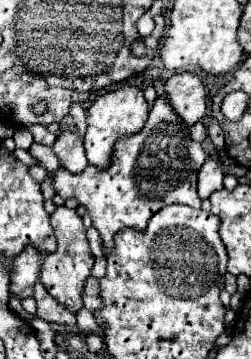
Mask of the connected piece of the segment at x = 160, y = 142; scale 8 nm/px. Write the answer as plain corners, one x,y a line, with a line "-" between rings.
159,97
155,101
153,109
149,111
149,121
145,123
143,131
117,141
115,153
113,153
113,163
111,163
109,169
97,171
95,167
89,165
83,173
77,173
77,175
67,173
61,167
57,171
49,169
49,173
53,173
55,193
61,195
63,199
75,199
79,205
83,205
87,209
89,217
91,217
93,227
99,231
103,249
113,251
113,235
117,231
121,231
121,229
145,231
151,215
157,213
159,209
167,207
167,205
181,203
181,205
189,205
193,209
199,209
201,199
197,195
197,173
199,173
201,165
205,163
205,159
207,159
207,155
205,155
201,143
191,141
189,127
175,115
171,105
163,97

